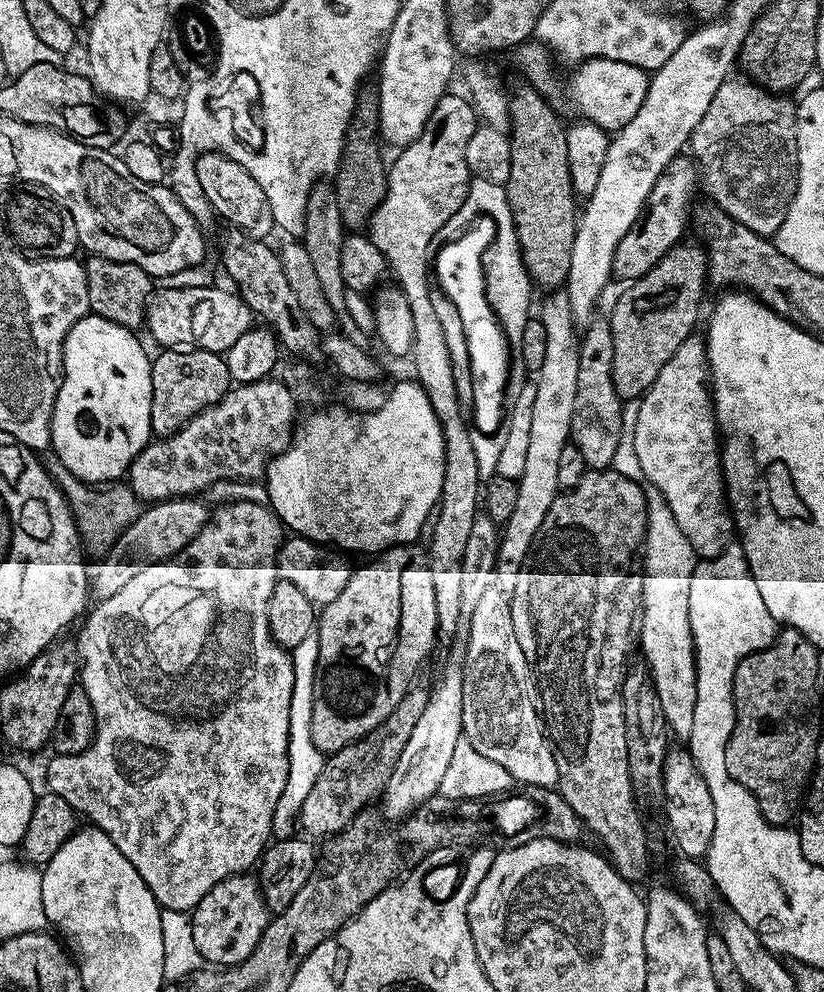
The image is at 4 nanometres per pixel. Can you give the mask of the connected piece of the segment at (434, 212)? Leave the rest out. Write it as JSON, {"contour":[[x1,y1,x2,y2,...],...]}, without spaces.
{"contour":[[444,95,430,114,424,132,412,144,399,149,400,157,390,164,388,171,388,192,384,201,377,206,370,221,370,235,374,246,382,250,385,265,396,275,395,283,404,292,414,320,413,346,411,359,416,359,415,379,424,387,434,412,438,414,438,422,444,431,444,477,442,478,442,494,439,505,434,513,432,541,426,544,429,555,430,574,434,577,434,598,436,599,436,634,441,645,451,645,456,638,458,618,462,610,462,558,466,555,466,542,470,539,470,529,474,527,478,515,476,503,482,500,482,477,478,470,478,454,474,454,474,442,470,442,470,424,466,412,459,404,458,392,455,389,454,370,450,358,450,346,446,346,446,334,442,332,442,322,438,322,438,314,434,314,434,302,430,302,430,282,428,270,430,261,428,251,432,249,432,239,462,206,468,197,468,188,473,182,473,175,466,162,466,146,470,146,470,134,478,127,477,111,467,95]]}

